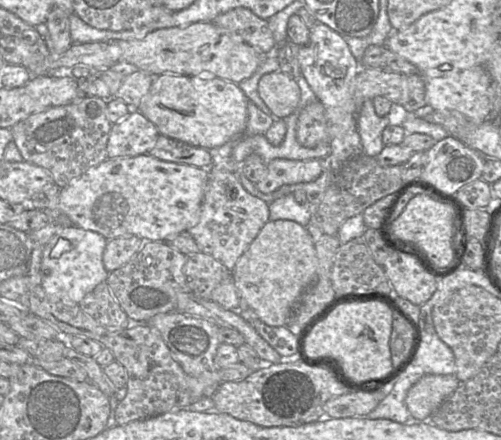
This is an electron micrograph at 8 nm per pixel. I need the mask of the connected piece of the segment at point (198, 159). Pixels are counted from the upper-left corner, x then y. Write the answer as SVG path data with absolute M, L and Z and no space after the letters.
M161 134L148 154L160 160L188 164L198 168L210 168L212 165L208 149L192 146Z

